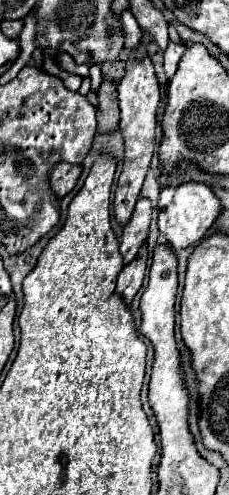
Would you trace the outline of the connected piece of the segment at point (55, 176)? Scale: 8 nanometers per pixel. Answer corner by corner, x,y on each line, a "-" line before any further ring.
56,163
48,175
50,187
54,191
54,195
64,197
66,193
70,193
80,177
82,167
80,165
70,165
70,163

